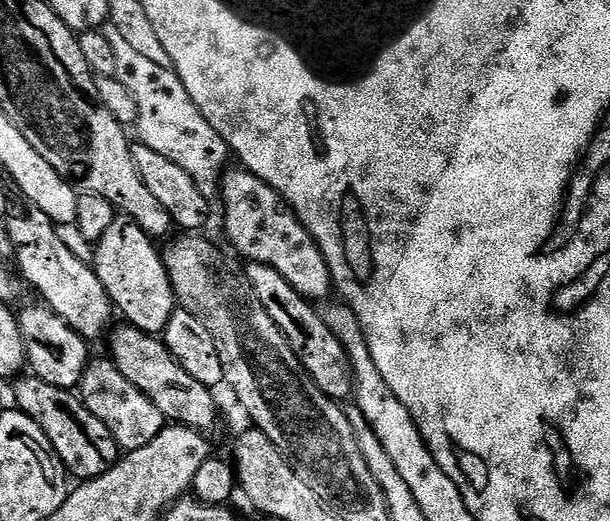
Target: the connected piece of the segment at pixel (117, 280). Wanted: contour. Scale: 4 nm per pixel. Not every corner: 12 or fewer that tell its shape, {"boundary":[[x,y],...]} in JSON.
{"boundary":[[115,217],[94,272],[131,327],[161,336],[176,309],[155,240]]}

